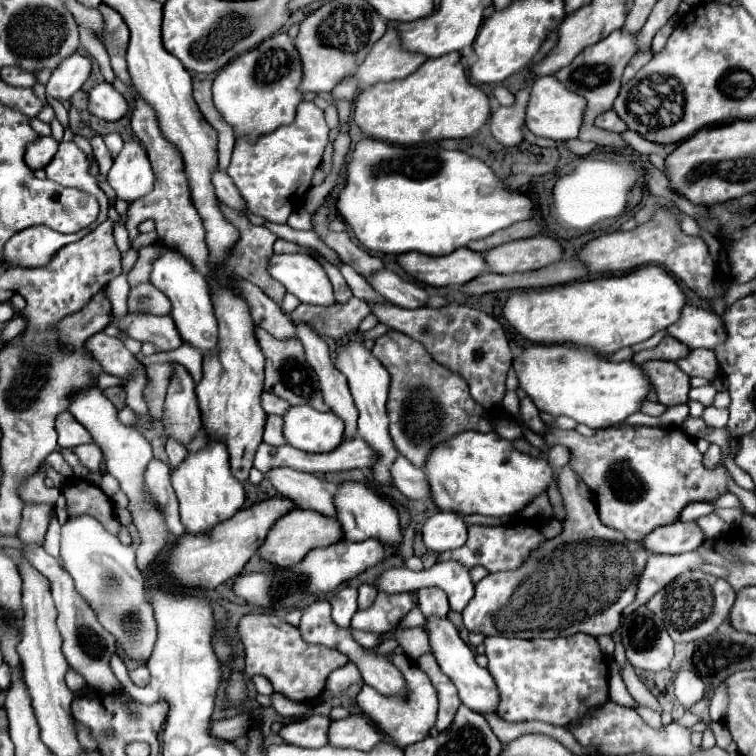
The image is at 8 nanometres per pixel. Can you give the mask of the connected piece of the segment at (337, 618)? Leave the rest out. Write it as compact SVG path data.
M352 586L338 588L336 594L330 598L330 604L332 604L332 620L338 626L342 626L342 628L348 628L350 626L350 618L358 610L356 598L358 598L358 590L352 588Z

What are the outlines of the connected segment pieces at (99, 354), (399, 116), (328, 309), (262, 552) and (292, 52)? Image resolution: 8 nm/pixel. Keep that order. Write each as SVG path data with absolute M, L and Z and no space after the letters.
M98 332L88 338L84 346L108 374L130 380L134 378L134 370L140 368L138 358L132 356L132 352L118 338L110 338L104 332Z
M450 52L426 60L416 72L402 80L380 82L362 90L354 102L356 124L370 138L400 146L472 136L488 120L490 106L488 96L468 80L460 58L460 52Z
M350 298L346 304L332 306L312 306L300 304L290 318L294 322L306 322L320 336L330 336L334 340L344 338L350 332L356 332L360 322L370 314L370 306L364 300Z
M294 508L294 510L286 512L284 516L280 516L280 520L270 528L266 540L258 548L258 556L264 562L274 564L274 566L290 566L290 564L300 562L308 550L336 544L340 538L342 538L342 528L340 528L338 520L318 516L318 512Z
M280 32L226 64L214 78L212 94L218 112L234 128L236 138L250 136L256 140L258 136L274 132L294 120L296 106L302 102L300 82L302 60L294 48L294 40L286 32Z

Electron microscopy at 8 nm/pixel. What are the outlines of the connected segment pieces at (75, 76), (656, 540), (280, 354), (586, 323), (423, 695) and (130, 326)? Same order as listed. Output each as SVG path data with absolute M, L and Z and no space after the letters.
M74 52L56 66L56 70L52 72L46 84L46 94L56 100L58 98L70 100L72 94L80 90L82 84L88 80L90 72L92 72L90 58L82 56L80 52Z
M674 522L650 532L642 544L654 554L684 554L698 550L704 542L702 530L696 522Z
M256 328L258 334L258 342L260 348L266 356L266 382L264 382L264 390L280 396L284 400L288 400L292 406L302 406L308 404L314 410L322 410L322 412L330 412L330 408L326 408L324 400L322 400L322 390L318 384L316 374L310 370L310 364L304 360L304 348L300 344L298 338L292 340L276 340L274 336L270 336L266 330Z
M642 266L622 276L570 282L546 290L516 290L504 306L504 318L536 344L574 344L604 356L648 340L682 316L686 296L660 266Z
M392 654L392 662L396 664L396 668L402 672L406 680L406 694L404 696L382 696L372 686L364 686L358 694L358 706L386 738L390 738L398 748L406 748L410 744L416 744L428 738L430 730L436 724L438 698L436 698L434 686L430 684L430 678L426 676L426 672L422 672L404 654Z
M126 314L120 320L112 318L114 324L138 342L150 342L156 350L176 350L182 346L182 338L170 316L142 316Z

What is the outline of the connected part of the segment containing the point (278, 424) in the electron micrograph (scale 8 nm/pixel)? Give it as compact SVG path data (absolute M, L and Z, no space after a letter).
M268 416L268 418L266 418L264 442L266 442L266 444L274 444L274 446L284 446L284 444L288 444L286 438L282 436L282 418L280 418L280 416Z

